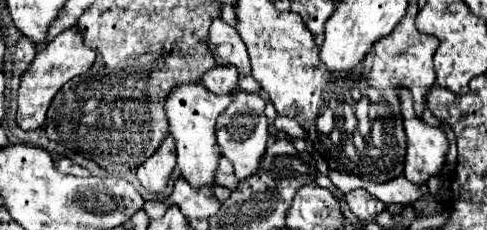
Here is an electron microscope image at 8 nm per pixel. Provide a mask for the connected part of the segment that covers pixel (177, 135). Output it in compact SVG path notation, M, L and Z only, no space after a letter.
M194 81L190 85L178 85L168 93L164 109L170 123L170 133L176 141L178 169L194 187L214 183L214 171L220 159L220 149L216 147L214 137L214 125L218 115L230 105L230 101L232 97L218 97L206 91L206 87L200 85L200 81Z

